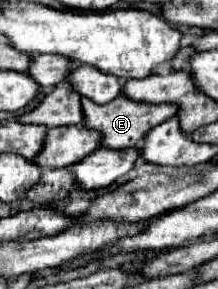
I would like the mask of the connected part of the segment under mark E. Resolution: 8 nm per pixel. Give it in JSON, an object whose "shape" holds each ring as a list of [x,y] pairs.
{"shape":[[[118,96],[108,104],[94,104],[90,98],[80,98],[82,100],[82,112],[84,112],[84,126],[88,130],[98,130],[100,132],[100,146],[112,148],[112,150],[124,150],[124,148],[134,148],[136,142],[140,142],[146,136],[146,130],[154,128],[156,124],[166,122],[176,114],[174,106],[170,104],[144,104],[144,102],[132,102],[126,96]]]}

